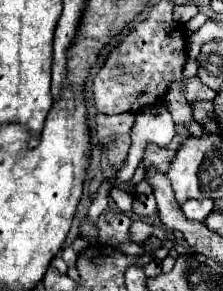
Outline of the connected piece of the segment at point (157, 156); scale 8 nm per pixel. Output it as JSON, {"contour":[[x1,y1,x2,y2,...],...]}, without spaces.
{"contour":[[148,144,146,150,144,150,144,168,146,172,150,170,156,170,156,172,166,172,172,158,176,156,176,150,170,150,170,148,162,148,162,146,156,146,156,144]]}

